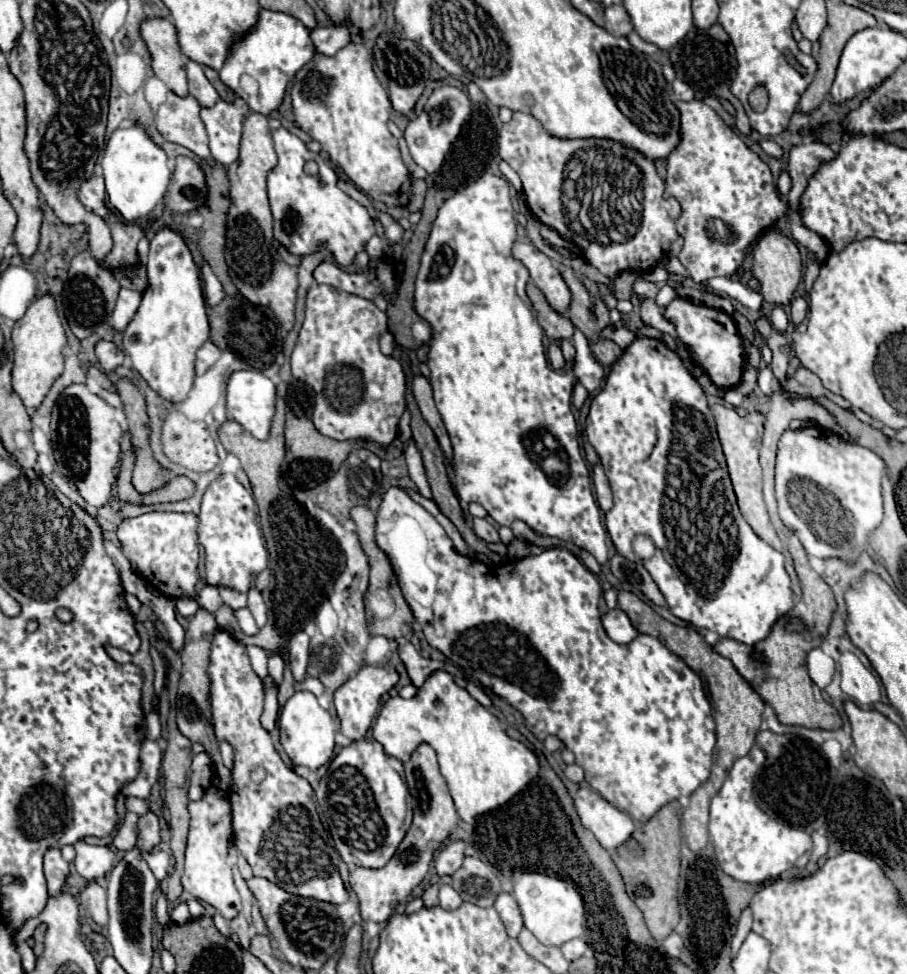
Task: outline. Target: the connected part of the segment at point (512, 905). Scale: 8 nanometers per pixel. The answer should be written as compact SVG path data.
M499 893L497 901L495 901L495 909L497 909L501 923L505 925L509 937L517 937L519 931L523 929L523 919L521 919L517 901L509 893Z

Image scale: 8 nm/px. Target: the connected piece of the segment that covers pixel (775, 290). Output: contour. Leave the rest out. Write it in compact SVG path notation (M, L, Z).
M769 229L759 237L757 247L753 251L753 275L761 281L761 295L767 303L787 307L801 281L801 269L803 265L801 265L799 249L789 237L785 237L783 233L777 233L775 229Z

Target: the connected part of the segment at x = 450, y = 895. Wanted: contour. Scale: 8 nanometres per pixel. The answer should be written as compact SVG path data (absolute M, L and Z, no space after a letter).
M441 885L441 889L439 889L439 907L457 909L461 903L463 901L461 901L459 893L451 885Z

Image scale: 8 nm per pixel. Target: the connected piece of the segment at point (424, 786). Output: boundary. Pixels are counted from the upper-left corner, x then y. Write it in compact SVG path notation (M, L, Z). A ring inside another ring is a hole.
M421 743L413 751L411 759L403 763L403 767L405 767L405 779L407 779L407 785L409 785L409 791L413 797L413 825L411 825L409 833L405 835L403 843L399 845L397 853L385 867L381 867L381 869L357 867L349 875L349 885L357 893L363 921L385 923L391 917L391 911L401 901L405 901L409 897L409 893L423 881L435 851L451 835L451 831L457 827L457 821L459 821L453 799L445 785L445 779L439 773L437 755L431 745ZM415 829L421 829L423 835L417 837Z

